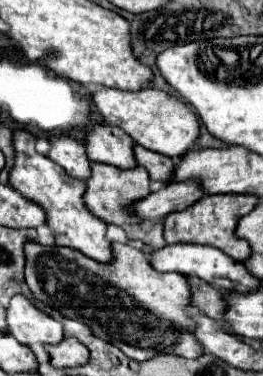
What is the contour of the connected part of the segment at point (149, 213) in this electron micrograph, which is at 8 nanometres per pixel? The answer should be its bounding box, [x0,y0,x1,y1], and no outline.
[133,181,203,221]

